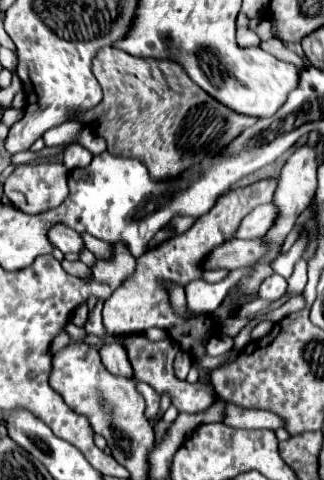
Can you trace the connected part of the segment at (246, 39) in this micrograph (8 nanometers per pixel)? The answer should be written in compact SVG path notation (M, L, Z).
M239 27L236 31L236 39L240 46L257 46L261 40L258 35L249 27Z

